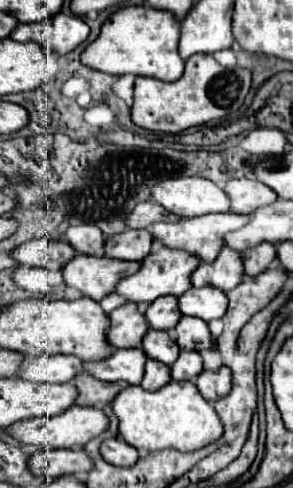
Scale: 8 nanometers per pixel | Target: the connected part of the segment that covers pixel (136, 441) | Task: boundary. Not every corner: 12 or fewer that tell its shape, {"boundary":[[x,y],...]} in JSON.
{"boundary":[[190,381],[122,389],[110,405],[136,449],[196,451],[222,435]]}

